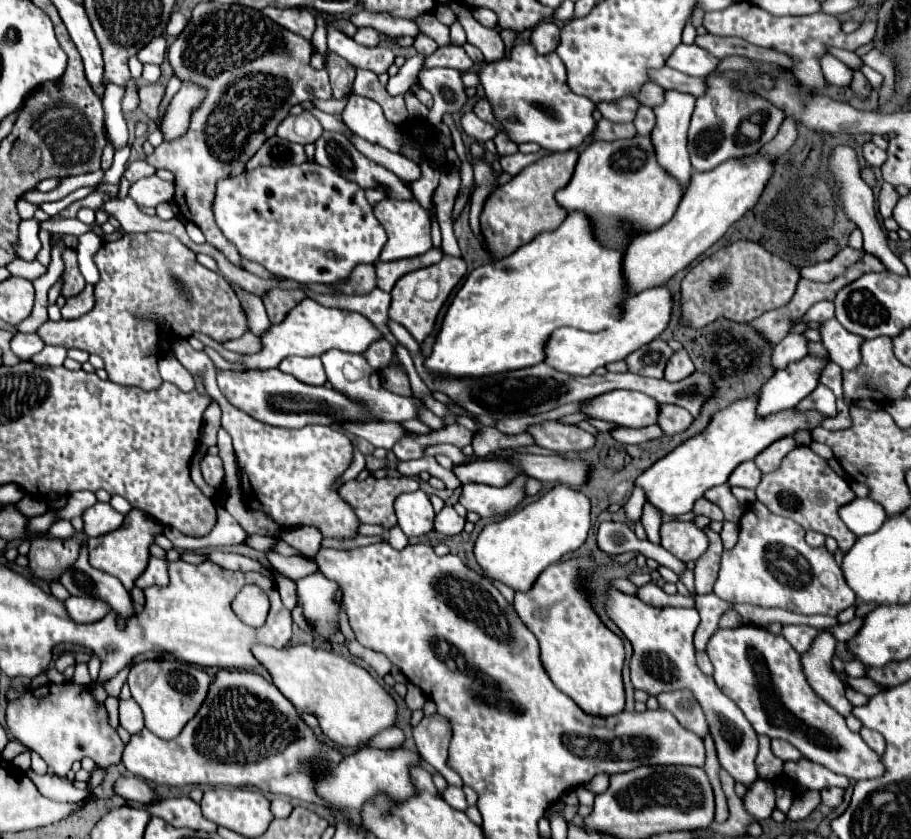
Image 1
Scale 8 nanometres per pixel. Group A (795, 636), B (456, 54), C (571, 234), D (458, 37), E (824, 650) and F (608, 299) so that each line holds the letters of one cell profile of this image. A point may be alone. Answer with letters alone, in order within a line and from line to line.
A
B
C F
D
E

